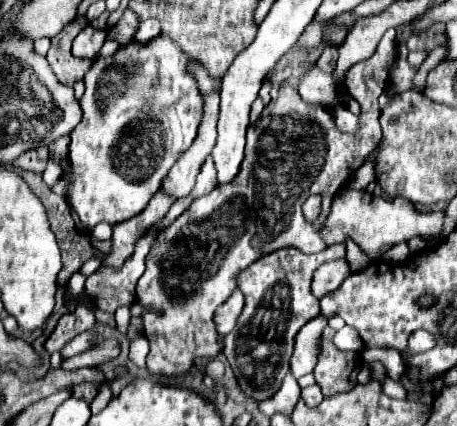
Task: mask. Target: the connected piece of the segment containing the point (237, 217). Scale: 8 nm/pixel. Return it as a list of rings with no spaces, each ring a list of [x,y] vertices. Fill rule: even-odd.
[[[386,31],[376,53],[346,71],[344,87],[360,103],[360,129],[356,135],[338,131],[334,115],[322,105],[304,107],[296,89],[290,85],[280,87],[278,99],[270,101],[260,119],[248,127],[246,157],[236,179],[194,199],[190,209],[164,231],[164,241],[156,241],[136,287],[138,303],[160,309],[160,315],[144,313],[142,317],[144,335],[150,341],[146,365],[152,375],[174,377],[186,373],[196,357],[214,359],[222,351],[212,321],[214,311],[236,289],[236,275],[240,271],[280,247],[278,231],[286,231],[284,247],[296,247],[304,253],[318,253],[328,247],[318,231],[328,217],[336,193],[330,181],[336,181],[338,173],[344,177],[356,171],[380,143],[378,97],[384,93],[396,59],[396,33]],[[312,193],[322,195],[322,213],[316,223],[300,223],[300,203]]]

